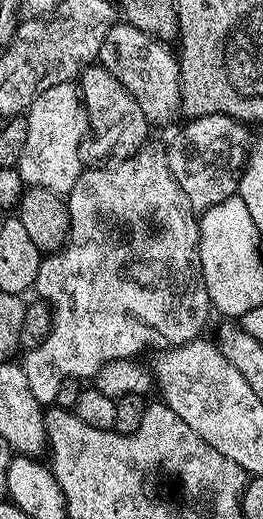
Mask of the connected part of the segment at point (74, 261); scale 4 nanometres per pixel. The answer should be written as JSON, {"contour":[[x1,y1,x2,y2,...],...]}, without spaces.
{"contour":[[146,145,140,147,134,155,127,159,122,159,112,165,101,165,96,169,98,171,82,170,81,176,75,181,75,185,68,193,69,239,60,251,46,254,39,265,35,291,38,291,36,294,49,304,53,313,53,327,38,347,28,348,24,352,26,355,25,359,23,358,23,366,27,373,27,386,31,388,31,394,35,397,35,401,39,401,42,405,55,404,59,385,67,377,89,381,94,378,96,371,105,362,112,359,133,359,140,356,139,353,144,347,164,349,193,342,204,332,201,330,204,329,209,315,211,316,209,294,205,288,205,278,201,272,201,258,197,252,199,237,201,236,199,219,193,210,193,206,187,201,183,189,179,189,179,185,169,168,165,151,162,148]]}

